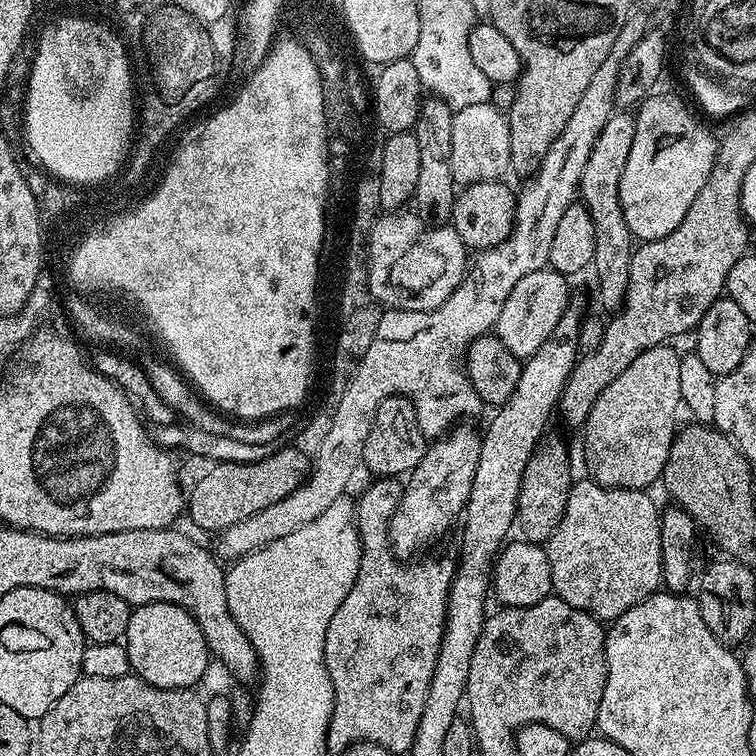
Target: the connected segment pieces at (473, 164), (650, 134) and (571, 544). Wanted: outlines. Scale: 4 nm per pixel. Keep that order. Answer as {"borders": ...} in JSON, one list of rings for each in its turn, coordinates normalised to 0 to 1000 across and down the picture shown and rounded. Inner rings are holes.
{"borders":[[[[647,135],[602,144],[598,156],[601,188],[595,188],[595,220],[604,245],[618,246],[644,238],[660,238],[673,231],[677,216],[672,155],[653,139],[655,136]]],[[[858,126],[840,144],[841,171],[833,209],[823,225],[820,266],[828,299],[843,319],[881,315],[907,288],[918,262],[934,246],[947,213],[948,181],[894,127]]],[[[782,632],[763,634],[751,649],[749,675],[730,710],[722,717],[730,783],[754,802],[778,810],[795,823],[819,817],[833,802],[874,782],[878,766],[876,743],[874,673],[868,672],[856,649],[845,646],[798,646]]]]}

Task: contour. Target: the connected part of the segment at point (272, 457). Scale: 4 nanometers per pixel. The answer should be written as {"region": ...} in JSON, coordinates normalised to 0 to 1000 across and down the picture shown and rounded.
{"region":[[[390,590],[366,591],[345,610],[320,611],[319,614],[284,612],[272,632],[255,639],[254,652],[246,656],[246,683],[255,688],[270,704],[290,706],[310,690],[331,685],[352,669],[362,669],[402,639],[410,623],[409,604]]]}

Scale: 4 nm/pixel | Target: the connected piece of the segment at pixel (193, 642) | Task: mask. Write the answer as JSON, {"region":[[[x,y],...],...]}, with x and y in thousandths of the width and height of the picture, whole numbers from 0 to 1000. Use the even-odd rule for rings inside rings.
{"region":[[[220,796],[176,803],[161,848],[175,889],[198,907],[253,911],[270,894],[278,864],[275,851],[257,817],[246,807]]]}

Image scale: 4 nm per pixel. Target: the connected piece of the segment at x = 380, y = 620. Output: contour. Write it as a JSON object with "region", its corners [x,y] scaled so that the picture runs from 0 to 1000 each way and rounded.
{"region":[[[497,632],[491,636],[493,640],[483,648],[471,661],[471,700],[476,708],[476,749],[474,751],[474,765],[458,786],[452,802],[447,802],[442,817],[437,817],[437,828],[431,828],[431,854],[429,856],[429,869],[431,870],[431,886],[437,892],[437,902],[442,907],[442,934],[439,935],[439,948],[434,962],[434,992],[439,997],[454,997],[462,988],[475,984],[476,980],[497,983],[509,988],[511,992],[522,997],[538,997],[545,991],[545,983],[553,966],[553,955],[558,950],[561,938],[561,925],[566,921],[571,893],[577,885],[577,872],[582,858],[582,847],[587,843],[587,819],[593,811],[593,782],[598,774],[598,766],[603,758],[603,747],[593,741],[561,741],[566,738],[550,738],[544,743],[530,743],[521,734],[519,718],[513,716],[513,697],[516,685],[521,685],[521,675],[529,663],[532,640],[524,632]]]}

